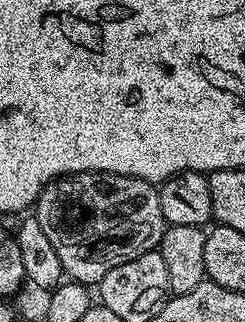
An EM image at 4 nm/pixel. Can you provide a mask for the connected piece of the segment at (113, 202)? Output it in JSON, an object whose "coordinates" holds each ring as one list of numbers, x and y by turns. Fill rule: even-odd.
{"coordinates":[[82,171,78,175,55,179,42,190,36,204,36,217,40,221,40,229,44,229,48,241,52,241,56,254,60,256,63,272,73,282,87,285,97,285,104,273,116,269,116,265,136,261,136,257,144,257,144,253,155,250,168,226,164,213,160,213,160,197,155,184,103,171]]}

